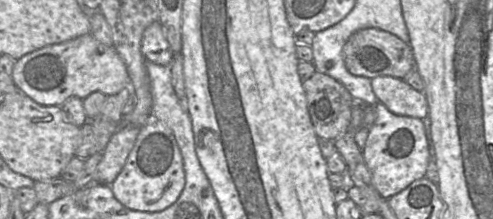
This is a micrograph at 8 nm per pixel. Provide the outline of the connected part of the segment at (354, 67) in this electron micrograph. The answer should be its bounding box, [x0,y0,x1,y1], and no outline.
[343,28,415,80]

